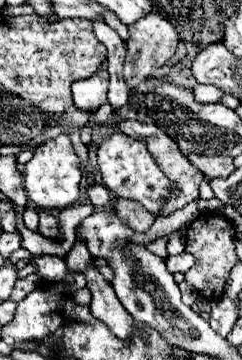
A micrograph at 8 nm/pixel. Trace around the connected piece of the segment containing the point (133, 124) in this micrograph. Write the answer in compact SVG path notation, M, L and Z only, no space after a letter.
M123 120L117 124L117 130L121 130L123 134L131 136L131 138L139 138L139 140L145 140L153 160L157 160L157 166L161 168L161 172L165 172L165 176L169 176L169 180L173 180L175 184L175 190L173 190L173 196L169 196L169 200L165 200L165 212L161 212L161 216L169 216L173 214L175 210L183 208L185 204L193 202L199 198L199 184L201 180L205 178L203 172L199 172L189 160L187 156L179 150L179 146L175 144L175 140L171 136L167 136L161 128L157 128L155 124L143 124L143 122L137 122L137 120Z

